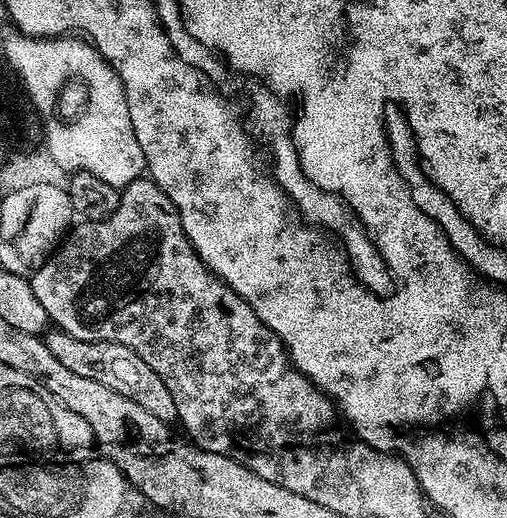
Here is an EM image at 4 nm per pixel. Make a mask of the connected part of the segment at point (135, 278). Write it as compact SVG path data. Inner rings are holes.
M150 177L138 178L120 191L118 209L109 219L103 219L97 223L77 222L52 258L30 277L30 282L34 289L34 297L42 301L42 309L46 309L49 320L59 330L70 333L70 337L78 337L78 341L117 343L134 349L134 353L138 353L138 357L142 357L142 361L146 361L146 365L150 365L150 369L154 369L154 373L162 377L166 389L170 389L170 397L174 397L176 419L189 435L185 436L204 451L221 455L224 447L232 447L232 435L240 435L240 439L244 439L248 447L256 447L260 439L248 439L252 431L276 431L276 439L284 439L284 435L292 435L292 431L305 431L308 436L316 437L319 431L324 431L331 425L332 418L337 418L338 411L332 400L320 388L312 384L301 371L296 370L288 360L288 351L282 340L256 316L241 295L233 293L223 281L208 270L208 266L202 262L198 253L190 245L182 229L182 221L175 205L170 201L170 197L166 197L166 193L160 191L160 186Z

